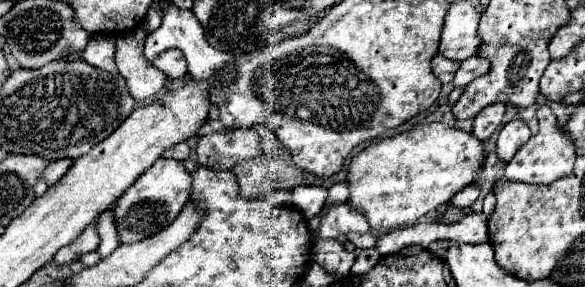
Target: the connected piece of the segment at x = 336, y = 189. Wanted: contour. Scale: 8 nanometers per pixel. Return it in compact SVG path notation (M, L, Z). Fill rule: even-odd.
M341 181L341 183L335 183L329 187L329 199L325 205L331 205L331 203L345 203L349 199L349 189L347 189L347 183Z

